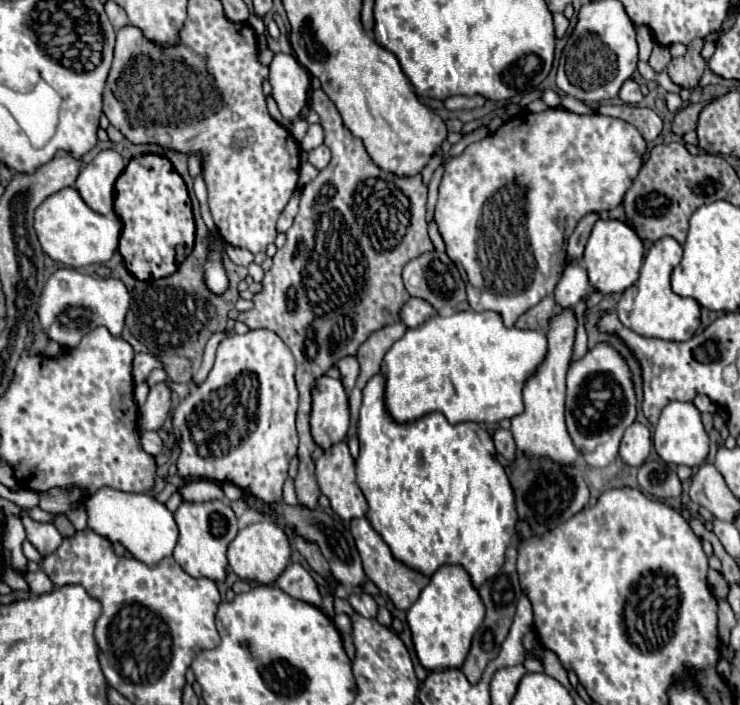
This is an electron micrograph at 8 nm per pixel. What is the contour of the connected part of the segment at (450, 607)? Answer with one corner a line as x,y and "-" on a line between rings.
440,566
420,598
408,610
408,626
420,664
426,670
460,668
470,650
474,632
484,620
484,604
470,582
470,576
460,566

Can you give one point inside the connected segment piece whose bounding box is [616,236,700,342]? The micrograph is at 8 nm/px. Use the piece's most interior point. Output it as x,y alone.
650,308

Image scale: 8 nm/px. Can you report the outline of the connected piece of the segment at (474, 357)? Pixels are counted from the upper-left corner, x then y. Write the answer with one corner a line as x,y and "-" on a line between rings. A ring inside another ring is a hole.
456,312
452,316
432,316
422,326
408,328
406,334
390,346
382,360
382,374
386,380
386,410
398,424
412,422
424,414
440,410
448,422
500,422
524,410
522,386
534,374
546,356
546,336
534,330
506,328
496,312

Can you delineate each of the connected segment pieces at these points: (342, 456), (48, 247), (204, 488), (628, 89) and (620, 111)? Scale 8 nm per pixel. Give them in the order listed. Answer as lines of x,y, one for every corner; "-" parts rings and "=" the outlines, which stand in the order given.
346,442
334,444
316,460
316,480
320,492
328,496
332,510
342,520
364,518
368,504
356,484
354,458
=
64,188
48,196
34,214
34,228
42,250
56,262
70,268
82,268
90,264
104,264
118,250
118,238
122,232
120,218
108,218
96,214
78,194
76,188
=
186,480
186,484
180,486
178,492
184,502
210,502
224,498
220,484
212,480
=
634,80
624,82
624,86
620,88
620,100
626,104
638,104
638,102
642,102
642,98
644,96
640,92
640,86
=
606,104
606,106
596,106
598,114
622,118
636,126
646,142
652,142
658,138
662,132
662,120
658,114
650,108
638,108
638,106
626,106
626,104

